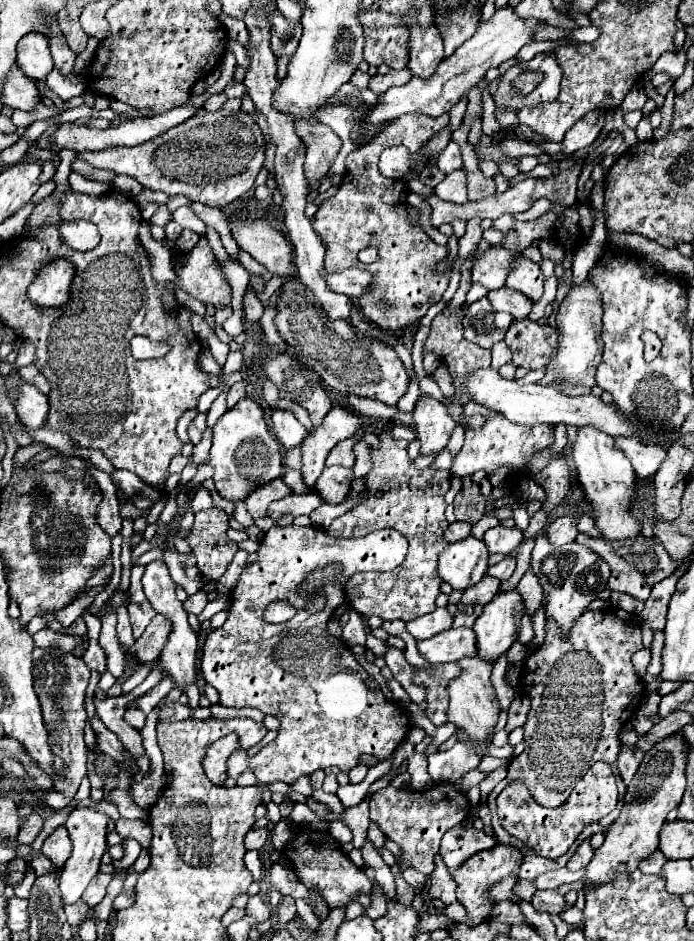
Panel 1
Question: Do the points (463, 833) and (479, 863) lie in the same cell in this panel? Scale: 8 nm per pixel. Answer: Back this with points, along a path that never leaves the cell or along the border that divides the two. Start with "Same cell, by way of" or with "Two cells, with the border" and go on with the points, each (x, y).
Two cells, with the border (454, 878), (461, 871), (461, 867), (466, 863), (466, 860), (469, 860), (478, 852), (493, 848), (496, 842)

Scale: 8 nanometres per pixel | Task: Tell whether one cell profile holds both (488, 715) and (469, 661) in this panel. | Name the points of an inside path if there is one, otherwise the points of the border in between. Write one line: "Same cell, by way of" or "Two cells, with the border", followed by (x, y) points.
Same cell, by way of (476, 688)

